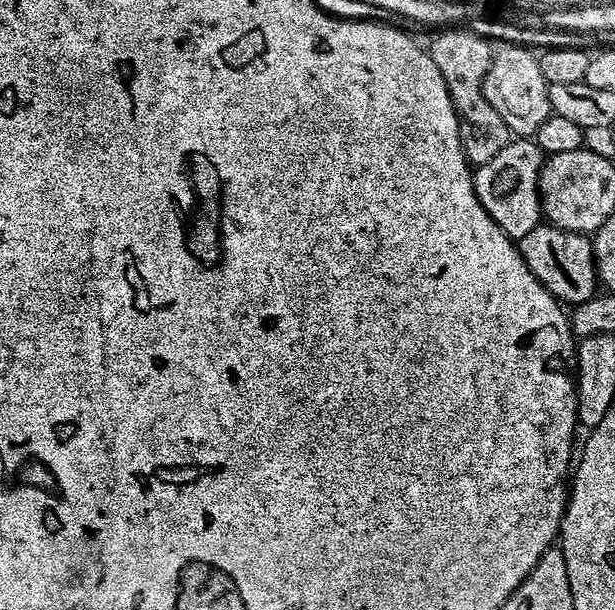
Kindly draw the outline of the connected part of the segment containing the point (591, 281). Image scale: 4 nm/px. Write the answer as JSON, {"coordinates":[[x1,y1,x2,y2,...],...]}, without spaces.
{"coordinates":[[542,224,531,228,531,232,527,232,527,236,520,238,519,249,527,268,531,268,535,280,539,280,539,284,543,284,547,288,547,292,551,292,553,297,562,303,576,304,578,302,586,302,591,300,594,294,598,293,597,258,593,254,593,243,586,235,576,234,558,226]]}

